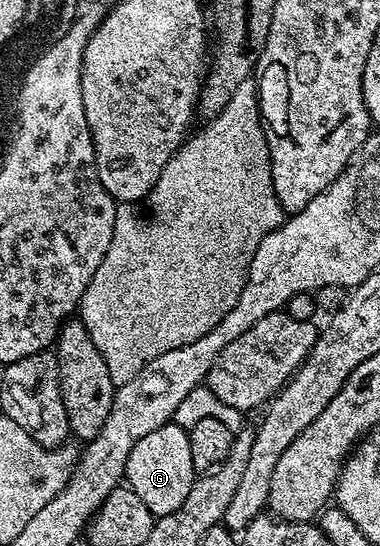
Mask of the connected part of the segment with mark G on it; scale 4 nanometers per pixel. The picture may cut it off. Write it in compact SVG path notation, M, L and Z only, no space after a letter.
M174 422L162 425L139 440L129 454L129 460L126 461L126 483L144 501L155 517L175 512L185 502L192 484L195 483L197 472L193 468L187 431L186 427Z

